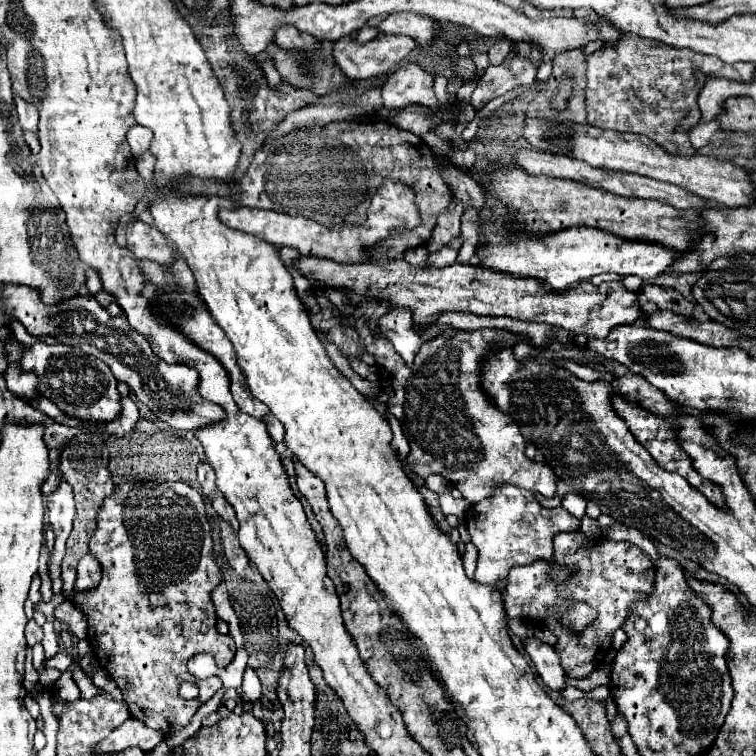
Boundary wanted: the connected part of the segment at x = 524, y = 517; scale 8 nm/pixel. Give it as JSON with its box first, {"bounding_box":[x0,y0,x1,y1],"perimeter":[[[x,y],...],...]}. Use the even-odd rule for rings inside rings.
{"bounding_box":[464,487,580,589],"perimeter":[[[504,487],[498,495],[476,503],[466,511],[464,521],[472,543],[478,547],[478,567],[474,579],[494,589],[499,581],[507,579],[514,565],[530,565],[536,559],[552,559],[552,539],[556,533],[580,529],[580,521],[562,505],[546,509],[532,497],[530,491],[516,487]]]}

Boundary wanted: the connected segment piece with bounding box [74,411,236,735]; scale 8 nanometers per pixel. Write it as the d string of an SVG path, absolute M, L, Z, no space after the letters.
M142 411L130 439L112 439L112 443L114 451L110 455L108 471L114 479L114 493L106 497L106 503L98 513L98 529L90 539L90 553L102 565L102 579L94 589L76 593L74 603L88 619L88 641L100 667L112 675L124 693L132 717L140 719L150 729L170 735L176 727L186 727L198 711L198 701L186 705L186 699L180 697L180 685L184 681L198 685L200 703L206 703L222 687L216 675L200 681L188 673L188 659L196 653L210 653L218 667L226 667L236 655L232 637L220 635L216 629L210 591L222 583L222 571L214 563L204 495L196 487L190 487L198 483L196 465L202 461L204 449L194 433L174 431L172 427L166 427L166 423L160 423L150 411Z

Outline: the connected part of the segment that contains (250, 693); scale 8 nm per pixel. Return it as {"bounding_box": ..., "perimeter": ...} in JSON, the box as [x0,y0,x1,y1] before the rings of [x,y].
{"bounding_box":[240,667,260,701],"perimeter":[[[246,667],[240,691],[242,691],[242,697],[248,699],[248,701],[258,701],[260,699],[260,679],[258,679],[254,669]]]}

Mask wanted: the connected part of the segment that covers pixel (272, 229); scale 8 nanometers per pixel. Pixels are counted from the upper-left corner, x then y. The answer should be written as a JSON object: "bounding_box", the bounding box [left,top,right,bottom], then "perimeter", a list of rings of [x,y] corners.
{"bounding_box":[218,179,420,263],"perimeter":[[[386,179],[382,187],[372,197],[372,205],[368,209],[368,219],[362,227],[324,227],[316,221],[302,219],[302,217],[290,217],[286,213],[276,211],[262,211],[262,209],[250,209],[250,207],[234,207],[234,209],[220,209],[218,219],[238,231],[246,231],[250,235],[256,235],[272,245],[286,245],[298,249],[302,255],[312,257],[324,257],[338,263],[364,263],[368,257],[364,255],[364,249],[374,245],[376,241],[392,235],[398,229],[410,229],[420,223],[420,211],[416,207],[416,191],[400,181]]]}

